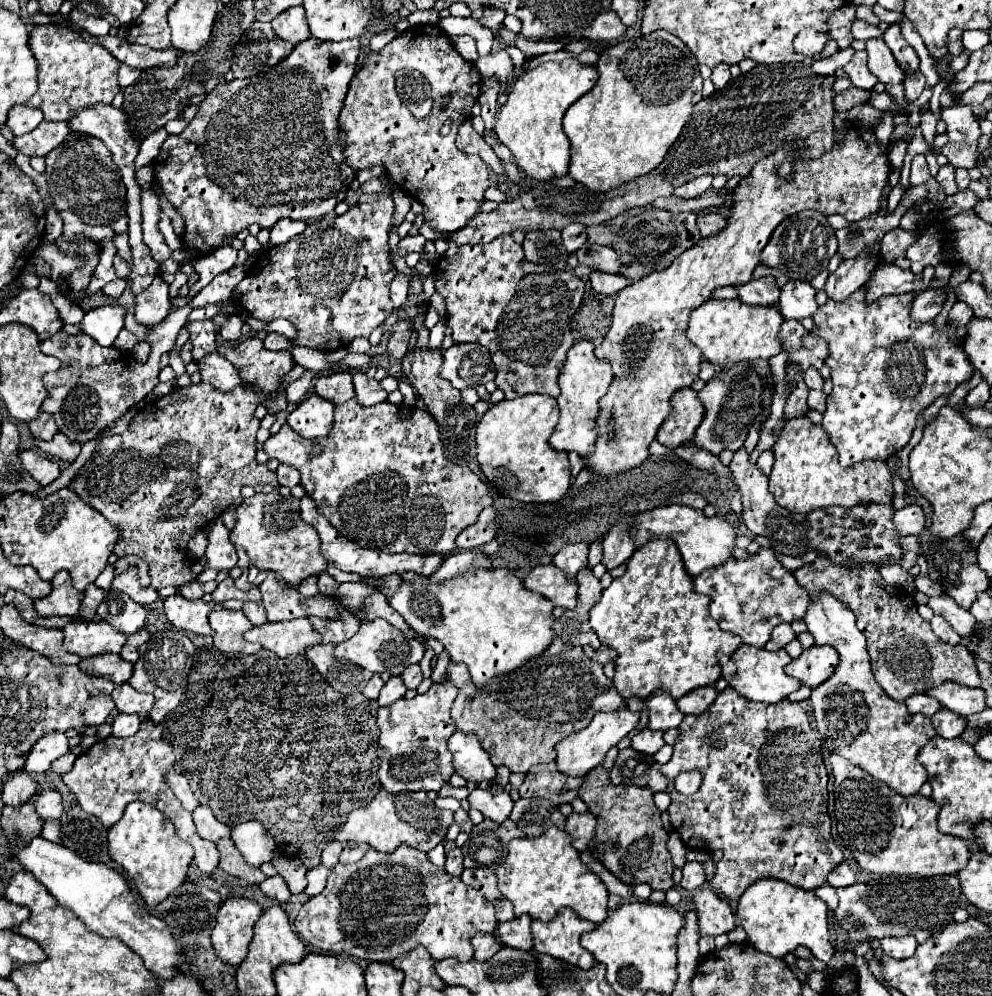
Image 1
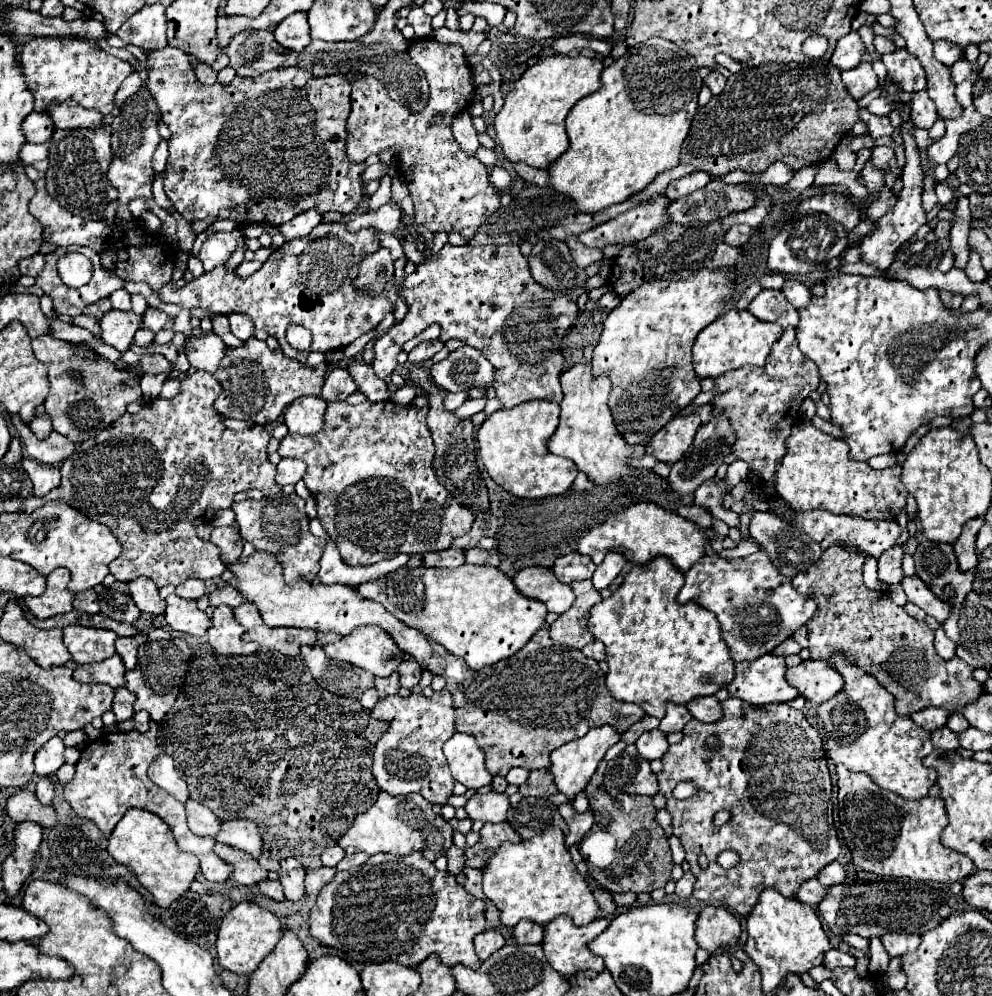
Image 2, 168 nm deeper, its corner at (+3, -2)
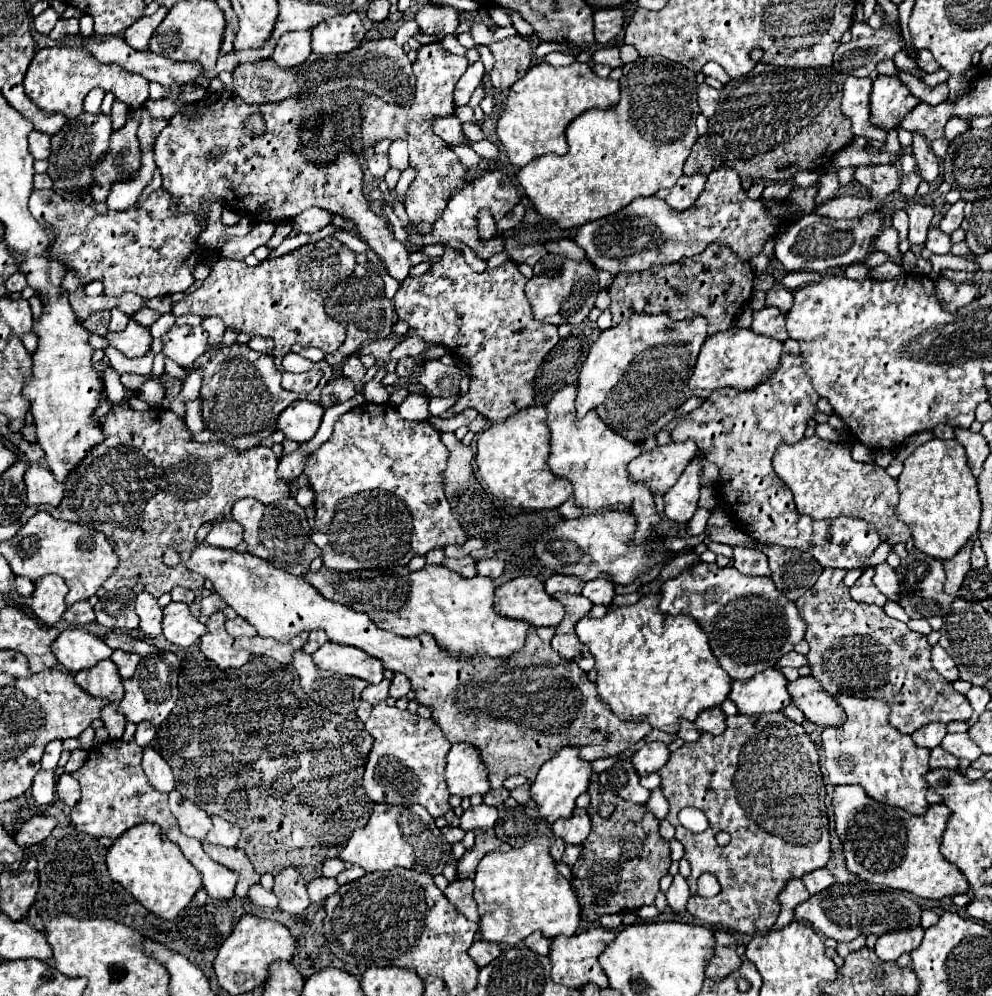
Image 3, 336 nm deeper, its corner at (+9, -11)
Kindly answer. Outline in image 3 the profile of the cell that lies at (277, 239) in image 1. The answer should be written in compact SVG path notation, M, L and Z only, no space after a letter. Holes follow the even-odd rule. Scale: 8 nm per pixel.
M312 206L312 208L306 208L306 212L300 212L300 214L296 216L294 224L298 226L300 232L312 234L312 232L318 232L318 230L322 230L324 226L332 224L332 218L334 218L334 214L326 212L324 208L314 208L314 206Z

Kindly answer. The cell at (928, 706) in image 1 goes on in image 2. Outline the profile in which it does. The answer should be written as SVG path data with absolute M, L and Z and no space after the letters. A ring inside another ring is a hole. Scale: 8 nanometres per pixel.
M926 707L924 711L916 711L910 715L910 719L924 727L926 731L934 731L934 729L940 729L946 725L948 721L948 711L944 711L942 707Z

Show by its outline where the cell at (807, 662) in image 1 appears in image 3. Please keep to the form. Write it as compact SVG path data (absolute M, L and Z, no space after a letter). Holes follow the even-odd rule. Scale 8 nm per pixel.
M800 676L798 680L790 682L788 694L792 696L796 708L804 712L806 720L822 728L838 726L842 720L846 720L846 714L842 708L838 708L836 698L830 696L812 676Z

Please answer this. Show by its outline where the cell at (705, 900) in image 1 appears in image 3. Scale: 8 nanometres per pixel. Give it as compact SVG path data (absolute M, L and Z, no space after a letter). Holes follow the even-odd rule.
M718 930L714 936L716 936L716 950L714 958L708 962L706 978L724 980L726 976L730 976L730 972L740 968L742 960L736 954L736 940L732 938L732 934L728 934L726 930Z

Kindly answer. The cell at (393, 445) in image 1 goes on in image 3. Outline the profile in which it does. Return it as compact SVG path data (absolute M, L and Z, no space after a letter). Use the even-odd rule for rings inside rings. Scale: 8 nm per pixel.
M360 404L352 408L350 412L342 414L340 420L334 424L334 434L330 440L326 440L310 458L304 474L308 476L308 482L316 494L314 508L316 508L316 522L312 528L312 542L322 550L322 560L324 566L330 570L360 570L360 568L394 568L394 566L406 566L414 556L424 556L428 550L436 546L448 546L448 544L464 544L468 540L466 532L460 528L458 520L454 518L448 498L442 488L442 474L446 470L446 460L448 460L448 448L440 440L440 432L430 424L430 422L410 422L402 420L398 416L396 406L392 404Z

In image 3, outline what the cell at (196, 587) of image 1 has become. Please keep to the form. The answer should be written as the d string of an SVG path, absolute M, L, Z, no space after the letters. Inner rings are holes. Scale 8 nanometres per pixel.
M176 586L170 594L172 594L174 602L186 602L186 604L190 604L190 602L196 600L196 594L192 590L188 590L188 588L182 588L182 586Z

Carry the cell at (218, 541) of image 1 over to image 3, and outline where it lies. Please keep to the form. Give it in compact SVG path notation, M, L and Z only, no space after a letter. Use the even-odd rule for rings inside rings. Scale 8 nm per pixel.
M228 518L214 524L210 534L206 536L206 542L220 548L236 548L242 542L242 532L244 532L242 526L232 518Z

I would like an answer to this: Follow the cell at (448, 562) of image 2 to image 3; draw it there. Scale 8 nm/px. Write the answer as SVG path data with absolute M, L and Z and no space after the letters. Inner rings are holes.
M466 556L466 558L444 558L442 562L446 568L458 572L460 576L464 578L474 578L478 572L476 572L476 560L472 560L472 556Z

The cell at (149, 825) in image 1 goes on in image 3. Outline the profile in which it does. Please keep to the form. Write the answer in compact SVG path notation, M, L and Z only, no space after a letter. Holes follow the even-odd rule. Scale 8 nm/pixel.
M138 824L116 838L106 854L106 866L114 882L122 884L148 912L164 920L174 920L202 886L200 872L184 858L178 844L164 836L158 824Z

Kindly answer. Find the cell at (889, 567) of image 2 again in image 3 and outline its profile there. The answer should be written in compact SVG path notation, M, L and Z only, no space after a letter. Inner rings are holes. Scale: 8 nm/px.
M868 568L868 570L856 580L856 584L850 588L850 596L852 596L852 600L864 602L864 604L884 606L888 598L882 596L882 592L872 584L872 574L874 574L874 568Z

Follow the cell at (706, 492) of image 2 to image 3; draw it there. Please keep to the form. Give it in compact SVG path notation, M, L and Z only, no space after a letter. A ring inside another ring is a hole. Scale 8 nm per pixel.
M734 546L734 566L742 574L750 574L750 576L770 576L768 558L764 556L762 550Z

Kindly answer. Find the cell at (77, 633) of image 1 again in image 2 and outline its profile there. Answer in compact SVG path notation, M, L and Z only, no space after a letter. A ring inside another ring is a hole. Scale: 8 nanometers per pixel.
M64 627L64 645L70 651L72 659L78 665L98 663L112 657L116 635L108 629L92 629L92 627Z

